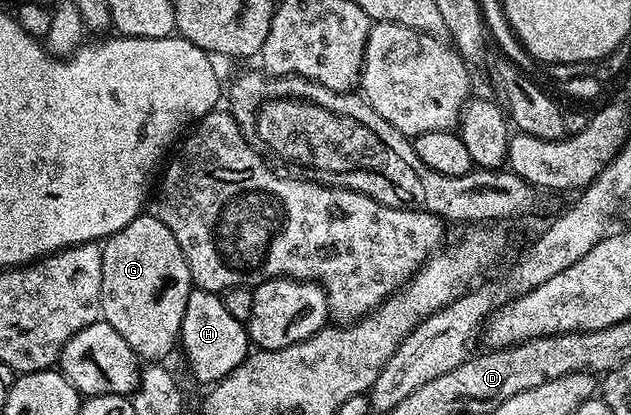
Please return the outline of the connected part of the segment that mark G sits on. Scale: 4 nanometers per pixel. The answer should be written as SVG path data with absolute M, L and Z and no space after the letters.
M144 213L133 221L129 221L129 225L125 225L125 229L121 229L117 233L113 233L108 239L102 240L101 246L103 256L101 257L101 305L99 309L102 322L113 325L113 329L117 329L117 333L121 333L121 337L125 337L125 341L129 341L129 349L133 349L140 360L166 360L166 355L174 347L176 350L181 321L185 317L185 301L189 301L189 293L193 289L189 265L185 261L185 253L181 253L181 245L177 245L177 237L173 237L173 233L169 233L169 225L165 225L154 213Z

